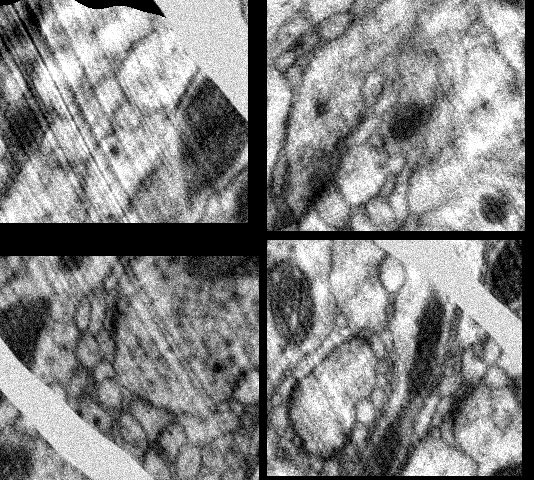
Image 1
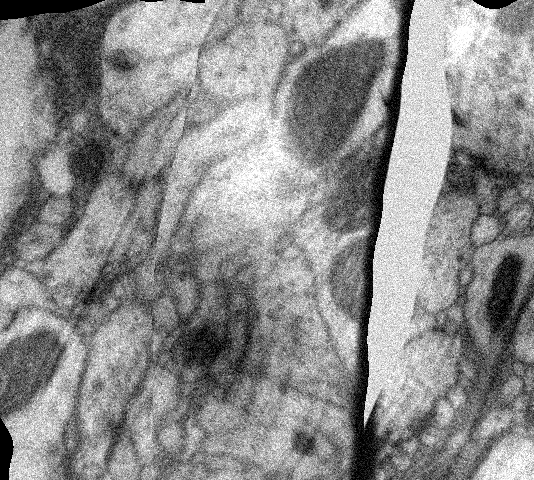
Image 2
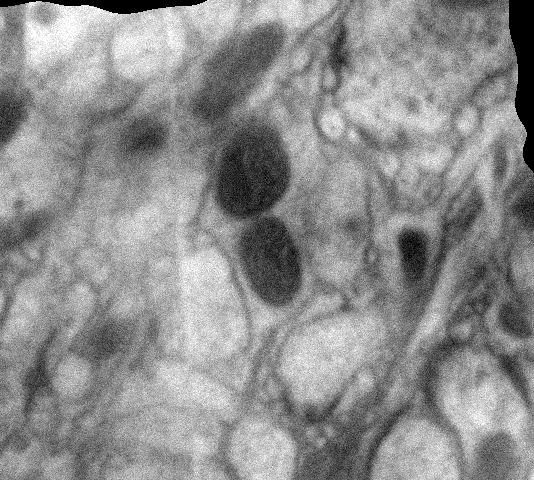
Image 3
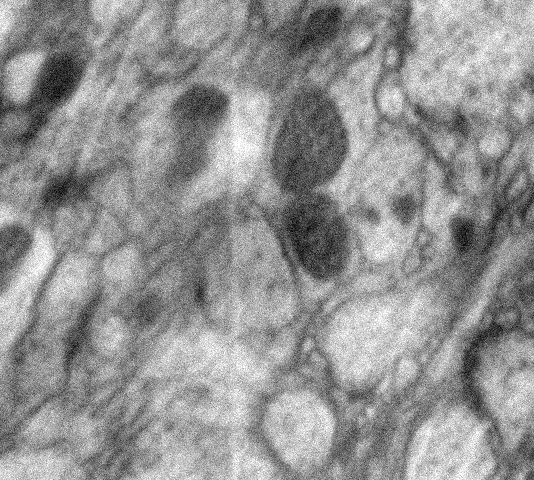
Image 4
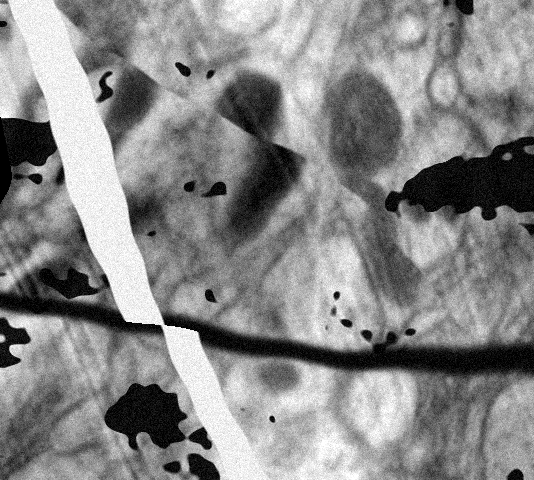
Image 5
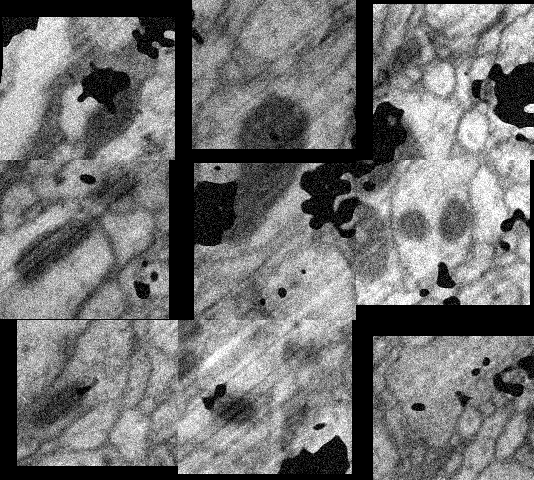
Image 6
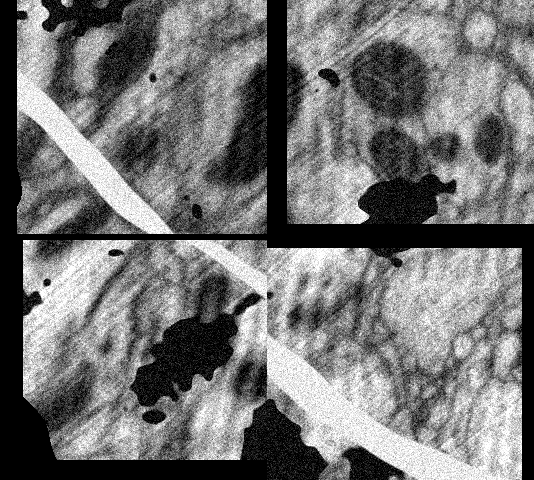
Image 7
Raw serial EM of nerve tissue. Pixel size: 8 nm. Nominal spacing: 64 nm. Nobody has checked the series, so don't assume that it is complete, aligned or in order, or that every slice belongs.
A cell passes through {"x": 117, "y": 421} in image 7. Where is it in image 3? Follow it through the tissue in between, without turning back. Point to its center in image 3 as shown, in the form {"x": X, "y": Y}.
{"x": 58, "y": 471}

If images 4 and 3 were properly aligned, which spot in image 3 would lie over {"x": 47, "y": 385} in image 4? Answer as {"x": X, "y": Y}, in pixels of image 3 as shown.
{"x": 6, "y": 427}

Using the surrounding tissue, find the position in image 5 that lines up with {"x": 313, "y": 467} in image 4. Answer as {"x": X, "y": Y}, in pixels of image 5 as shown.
{"x": 397, "y": 448}

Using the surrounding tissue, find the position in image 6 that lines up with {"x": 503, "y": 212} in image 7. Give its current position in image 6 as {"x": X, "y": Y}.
{"x": 461, "y": 288}

